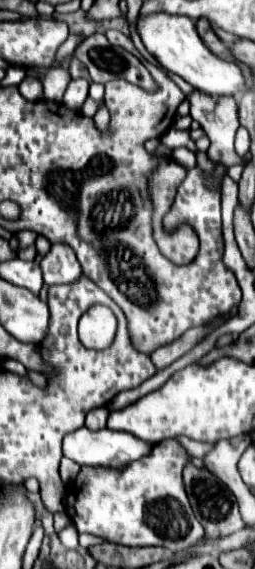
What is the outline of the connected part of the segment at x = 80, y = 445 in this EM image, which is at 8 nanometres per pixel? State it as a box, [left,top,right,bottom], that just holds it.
[63,428,151,468]

